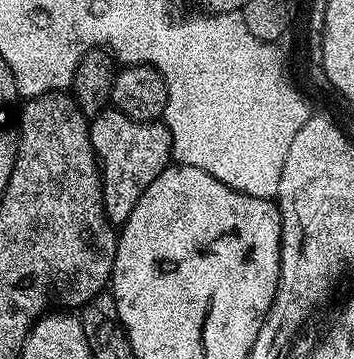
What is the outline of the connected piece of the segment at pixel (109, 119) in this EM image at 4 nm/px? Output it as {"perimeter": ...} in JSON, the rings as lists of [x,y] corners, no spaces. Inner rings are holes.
{"perimeter":[[[107,107],[89,123],[93,150],[101,167],[101,190],[105,196],[105,214],[114,227],[120,227],[135,211],[139,195],[155,183],[163,170],[168,169],[173,155],[173,140],[169,128],[157,121],[136,121],[118,109]]]}

